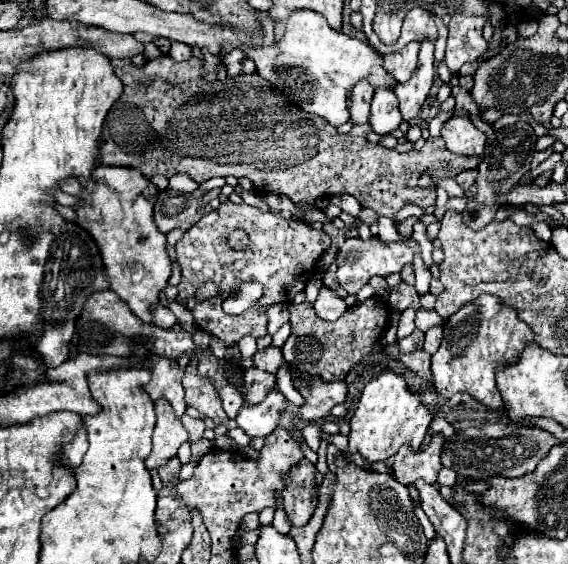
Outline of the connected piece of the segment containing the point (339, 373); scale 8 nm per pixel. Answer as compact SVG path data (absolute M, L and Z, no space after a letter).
M370 298L362 304L348 308L348 312L336 322L320 320L314 308L308 304L290 304L288 310L290 310L292 334L286 340L282 354L288 364L312 376L318 376L324 382L344 380L346 374L358 362L362 362L368 354L372 354L376 342L380 340L388 324L388 304L384 304L378 298Z

